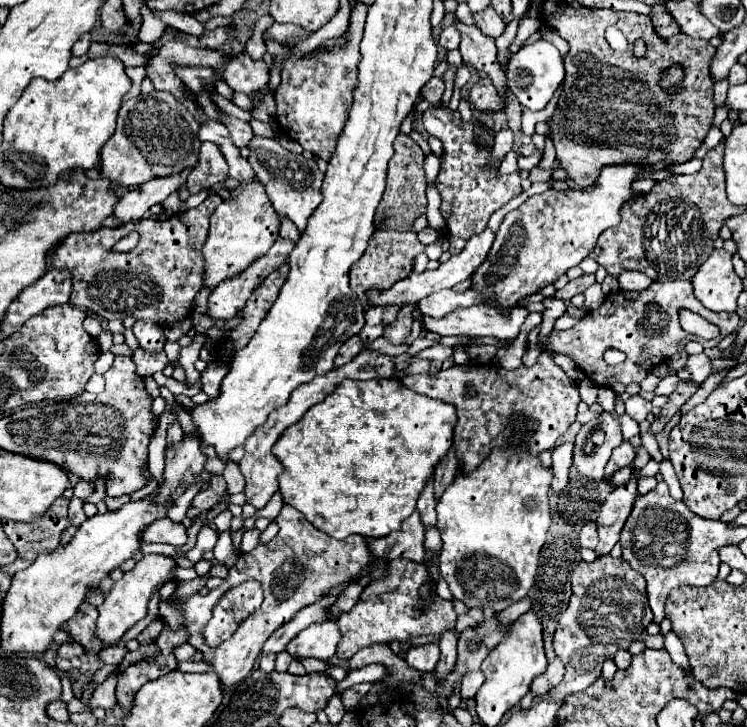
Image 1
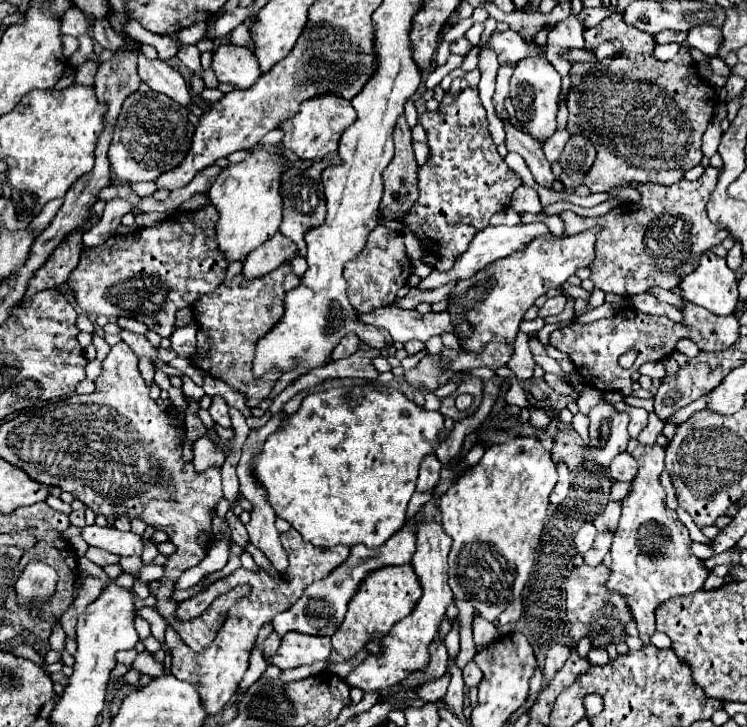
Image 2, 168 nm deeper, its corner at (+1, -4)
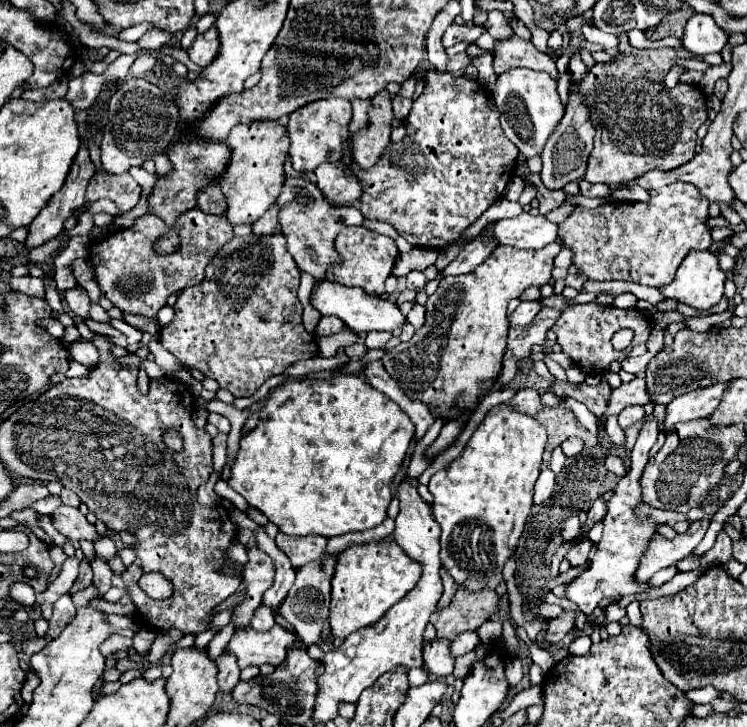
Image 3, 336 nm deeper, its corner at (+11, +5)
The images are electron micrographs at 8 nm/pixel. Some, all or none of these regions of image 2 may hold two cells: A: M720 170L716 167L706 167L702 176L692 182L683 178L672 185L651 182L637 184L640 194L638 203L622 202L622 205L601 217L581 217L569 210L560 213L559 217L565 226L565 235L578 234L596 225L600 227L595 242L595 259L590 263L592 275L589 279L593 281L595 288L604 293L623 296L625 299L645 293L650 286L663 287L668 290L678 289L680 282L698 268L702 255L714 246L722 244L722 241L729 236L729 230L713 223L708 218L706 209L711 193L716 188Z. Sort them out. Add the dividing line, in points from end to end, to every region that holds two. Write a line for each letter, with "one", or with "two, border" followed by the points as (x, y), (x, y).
A: one

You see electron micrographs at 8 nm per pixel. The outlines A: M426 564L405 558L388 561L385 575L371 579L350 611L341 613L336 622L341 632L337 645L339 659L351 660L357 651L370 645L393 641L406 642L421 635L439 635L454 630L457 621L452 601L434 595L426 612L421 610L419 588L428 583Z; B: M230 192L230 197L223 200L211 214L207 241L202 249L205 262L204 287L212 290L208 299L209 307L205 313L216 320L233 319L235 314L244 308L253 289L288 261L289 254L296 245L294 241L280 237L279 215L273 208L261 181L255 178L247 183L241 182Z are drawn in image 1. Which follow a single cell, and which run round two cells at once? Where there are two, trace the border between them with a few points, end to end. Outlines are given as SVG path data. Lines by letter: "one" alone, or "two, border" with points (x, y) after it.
A: one
B: two, border (279, 237), (274, 240), (261, 256), (255, 258), (240, 272), (221, 281), (213, 290)

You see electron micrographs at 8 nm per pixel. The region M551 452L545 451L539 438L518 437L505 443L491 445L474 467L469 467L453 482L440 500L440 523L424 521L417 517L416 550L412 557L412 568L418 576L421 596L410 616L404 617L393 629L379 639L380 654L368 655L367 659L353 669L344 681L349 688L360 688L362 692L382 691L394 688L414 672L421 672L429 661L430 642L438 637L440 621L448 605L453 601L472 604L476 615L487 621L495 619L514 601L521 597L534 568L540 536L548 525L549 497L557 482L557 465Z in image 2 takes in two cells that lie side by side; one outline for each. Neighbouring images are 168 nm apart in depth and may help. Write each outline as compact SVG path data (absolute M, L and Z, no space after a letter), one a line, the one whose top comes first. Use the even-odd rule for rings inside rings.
M531 436L491 445L480 461L442 495L440 523L453 541L447 558L451 593L454 600L471 603L475 614L487 621L494 622L514 599L520 598L530 579L540 536L548 525L549 497L557 482L557 465L552 460L539 438Z
M417 517L416 550L412 557L412 568L418 576L421 596L410 616L404 617L393 629L379 639L380 654L368 655L367 659L353 669L344 681L349 688L360 688L362 692L382 691L394 688L395 684L407 679L414 672L421 672L429 661L430 642L438 637L440 621L443 620L448 605L454 600L449 587L447 558L453 541L447 535L441 523L434 520L424 521Z

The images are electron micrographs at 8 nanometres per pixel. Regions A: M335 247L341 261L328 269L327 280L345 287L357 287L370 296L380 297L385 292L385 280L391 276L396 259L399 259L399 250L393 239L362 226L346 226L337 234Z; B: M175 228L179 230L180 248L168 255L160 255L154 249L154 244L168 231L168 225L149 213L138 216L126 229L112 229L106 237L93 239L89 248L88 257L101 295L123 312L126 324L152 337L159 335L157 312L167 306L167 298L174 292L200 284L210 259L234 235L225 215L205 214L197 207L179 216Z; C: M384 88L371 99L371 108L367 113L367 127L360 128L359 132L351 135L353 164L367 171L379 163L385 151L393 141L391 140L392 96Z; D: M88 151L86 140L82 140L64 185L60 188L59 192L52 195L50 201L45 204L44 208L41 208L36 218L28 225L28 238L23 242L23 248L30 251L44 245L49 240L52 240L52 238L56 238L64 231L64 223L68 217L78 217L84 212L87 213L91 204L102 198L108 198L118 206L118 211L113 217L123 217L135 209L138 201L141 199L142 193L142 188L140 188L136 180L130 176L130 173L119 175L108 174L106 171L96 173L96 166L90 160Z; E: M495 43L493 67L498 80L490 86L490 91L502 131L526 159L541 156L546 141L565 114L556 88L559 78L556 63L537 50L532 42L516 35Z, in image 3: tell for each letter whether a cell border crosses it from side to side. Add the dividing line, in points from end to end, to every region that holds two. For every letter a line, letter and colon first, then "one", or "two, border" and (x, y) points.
A: one
B: two, border (123, 312), (129, 311), (156, 317)
C: one
D: two, border (95, 172), (87, 183), (81, 206), (73, 215)
E: two, border (497, 76), (514, 67), (527, 67), (536, 71), (543, 71), (556, 80)

